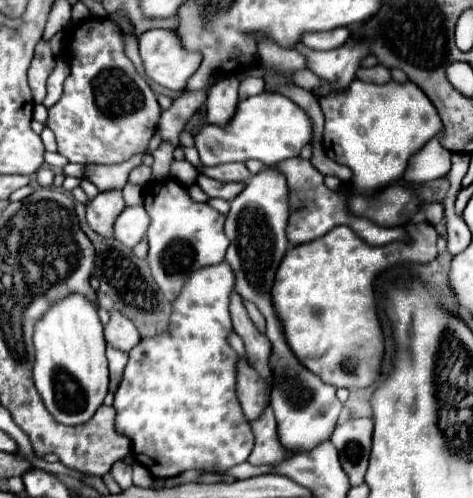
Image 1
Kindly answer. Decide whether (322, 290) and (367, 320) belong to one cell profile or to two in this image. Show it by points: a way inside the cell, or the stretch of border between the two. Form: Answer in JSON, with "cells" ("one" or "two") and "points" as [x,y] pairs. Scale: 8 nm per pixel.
{"cells":"one","points":[[340,306]]}

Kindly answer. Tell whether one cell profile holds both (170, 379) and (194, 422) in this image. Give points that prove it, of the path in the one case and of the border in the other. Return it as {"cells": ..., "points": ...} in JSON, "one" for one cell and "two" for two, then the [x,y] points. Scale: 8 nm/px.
{"cells":"one","points":[[199,415]]}

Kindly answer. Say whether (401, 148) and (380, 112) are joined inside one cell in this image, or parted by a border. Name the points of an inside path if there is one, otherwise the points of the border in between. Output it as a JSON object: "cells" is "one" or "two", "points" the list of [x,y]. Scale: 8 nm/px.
{"cells":"one","points":[[384,131]]}

